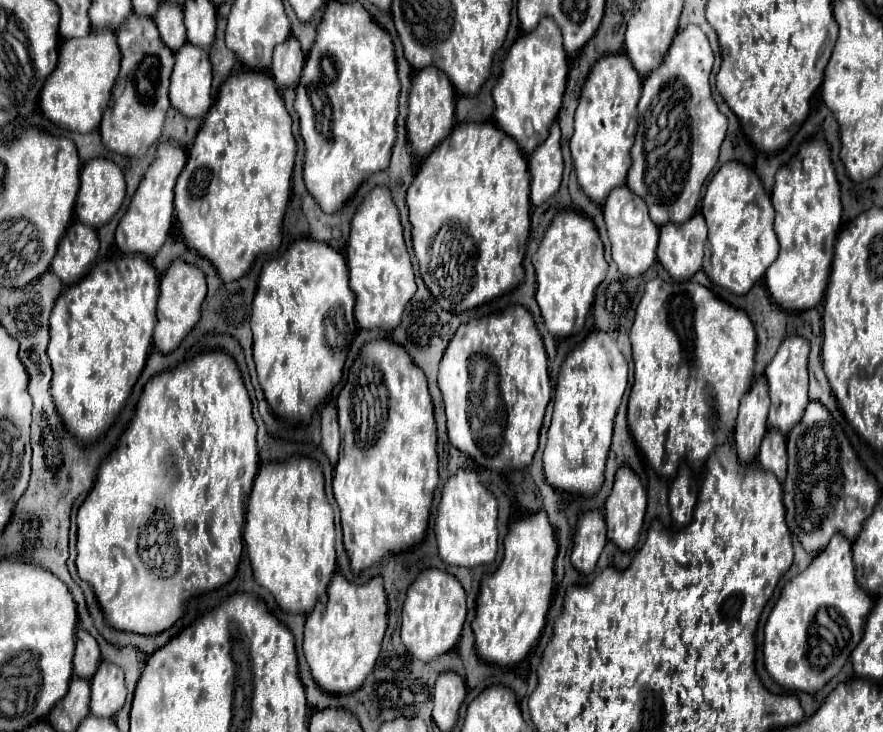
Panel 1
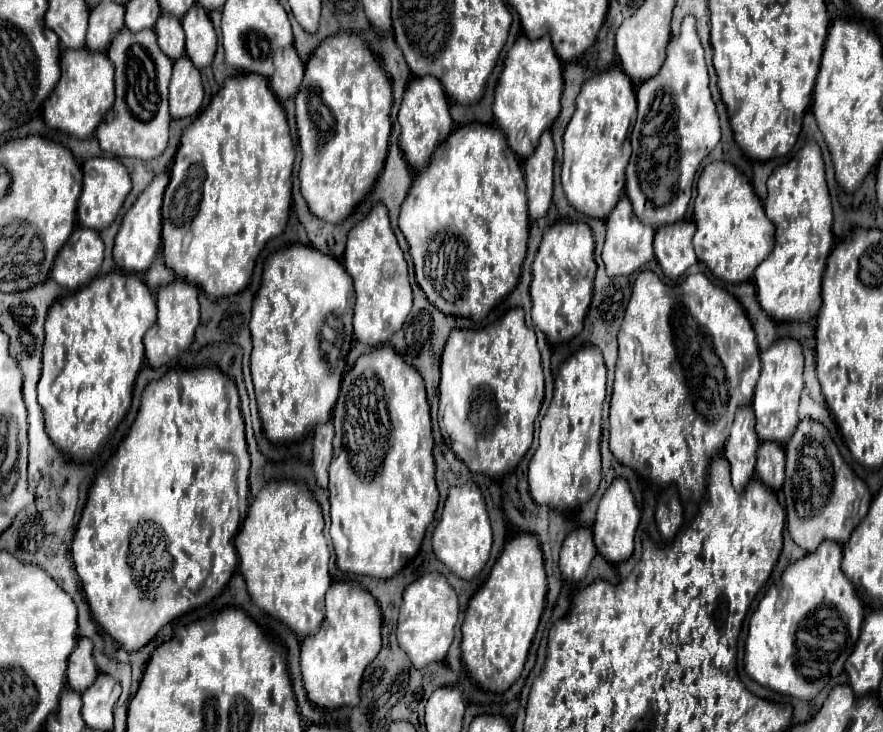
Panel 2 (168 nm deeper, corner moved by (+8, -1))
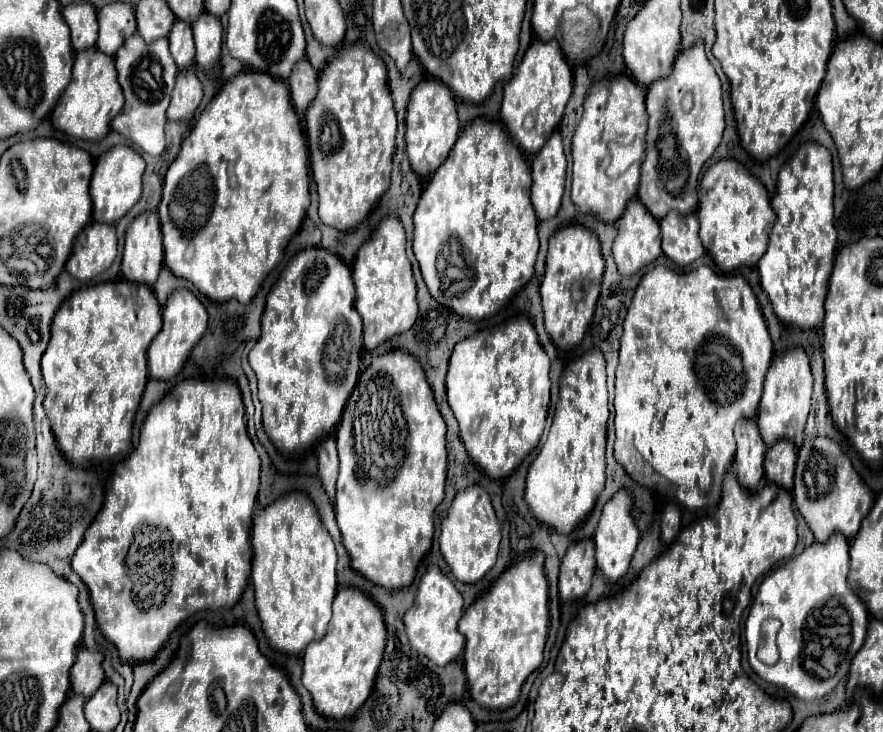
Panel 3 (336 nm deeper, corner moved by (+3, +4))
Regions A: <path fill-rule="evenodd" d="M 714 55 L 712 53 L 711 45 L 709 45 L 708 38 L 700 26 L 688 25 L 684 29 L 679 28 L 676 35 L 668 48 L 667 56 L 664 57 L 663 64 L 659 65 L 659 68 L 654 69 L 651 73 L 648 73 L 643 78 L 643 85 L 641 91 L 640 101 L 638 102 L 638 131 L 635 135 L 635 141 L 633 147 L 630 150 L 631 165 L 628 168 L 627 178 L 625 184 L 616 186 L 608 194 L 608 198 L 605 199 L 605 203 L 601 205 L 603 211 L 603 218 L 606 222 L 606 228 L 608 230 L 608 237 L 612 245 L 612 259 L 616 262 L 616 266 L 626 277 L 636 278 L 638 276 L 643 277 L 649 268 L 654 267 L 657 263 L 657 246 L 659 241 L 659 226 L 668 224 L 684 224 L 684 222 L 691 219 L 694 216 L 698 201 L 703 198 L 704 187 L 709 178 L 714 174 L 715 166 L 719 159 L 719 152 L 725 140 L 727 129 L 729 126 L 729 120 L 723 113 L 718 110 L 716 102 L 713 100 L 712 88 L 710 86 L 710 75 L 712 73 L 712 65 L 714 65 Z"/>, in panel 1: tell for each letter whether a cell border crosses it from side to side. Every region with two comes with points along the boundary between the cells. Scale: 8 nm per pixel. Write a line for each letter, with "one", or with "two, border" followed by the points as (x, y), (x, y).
A: two, border (625, 183), (644, 202), (648, 215), (658, 226)

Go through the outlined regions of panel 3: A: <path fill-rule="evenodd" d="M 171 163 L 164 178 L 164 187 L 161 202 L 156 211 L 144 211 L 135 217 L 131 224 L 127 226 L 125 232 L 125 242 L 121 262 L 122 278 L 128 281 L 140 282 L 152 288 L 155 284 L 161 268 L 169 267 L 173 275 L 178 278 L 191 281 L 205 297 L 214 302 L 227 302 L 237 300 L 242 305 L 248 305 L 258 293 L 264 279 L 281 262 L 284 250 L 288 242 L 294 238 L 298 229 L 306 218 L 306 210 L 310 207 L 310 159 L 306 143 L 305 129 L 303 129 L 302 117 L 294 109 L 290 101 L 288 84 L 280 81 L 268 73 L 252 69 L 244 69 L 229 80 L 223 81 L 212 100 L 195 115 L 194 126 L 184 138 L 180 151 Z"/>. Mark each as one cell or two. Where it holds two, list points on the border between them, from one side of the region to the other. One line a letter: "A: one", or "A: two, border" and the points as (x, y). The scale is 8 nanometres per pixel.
A: two, border (158, 210), (160, 230), (162, 232), (163, 262), (165, 264)

